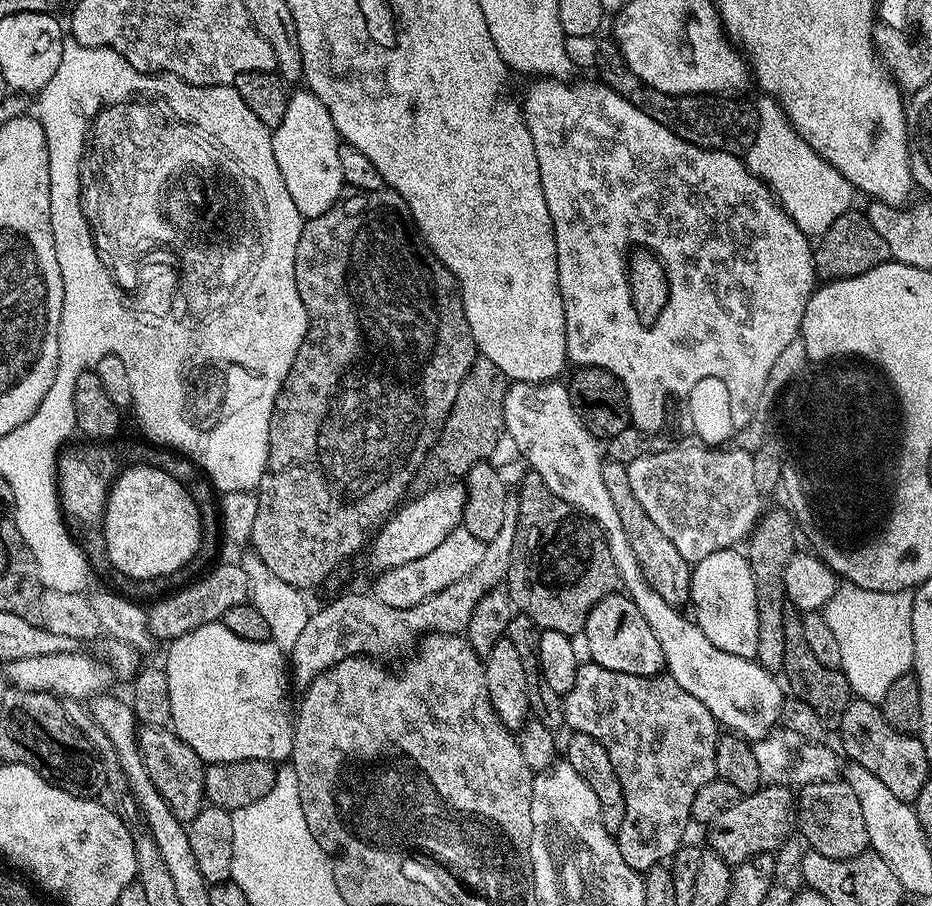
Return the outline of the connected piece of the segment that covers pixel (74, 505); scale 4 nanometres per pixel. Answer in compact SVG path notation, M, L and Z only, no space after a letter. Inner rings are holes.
M96 442L92 448L72 448L68 446L61 451L56 466L56 497L60 499L60 515L64 517L65 524L80 527L80 532L84 537L79 537L78 543L84 552L84 557L88 559L89 569L101 572L102 575L112 575L111 587L119 595L128 600L137 602L155 602L168 596L172 592L177 592L179 588L185 588L190 583L189 578L197 574L203 574L213 567L216 556L216 540L212 536L203 537L200 551L196 557L186 565L182 571L175 572L170 578L161 578L159 580L135 580L129 576L123 576L120 572L114 571L111 562L108 560L108 551L104 541L104 511L108 505L108 490L110 487L110 475L108 468L119 469L120 452L116 448L108 448L107 443ZM196 572L196 573L195 573ZM188 575L188 577L184 577Z

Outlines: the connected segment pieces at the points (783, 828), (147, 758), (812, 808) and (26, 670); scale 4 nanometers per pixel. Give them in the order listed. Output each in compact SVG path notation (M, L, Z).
M779 784L761 786L754 792L741 795L718 818L707 825L707 847L716 852L727 864L743 864L745 860L764 858L789 839L794 828L794 792L791 787Z
M141 727L138 732L140 741L140 753L142 762L146 762L146 770L158 786L158 794L166 798L170 810L180 820L185 822L193 820L198 813L206 807L204 799L204 770L205 763L200 759L182 738L177 736L171 727L167 728L149 728Z
M840 778L806 784L799 789L798 832L799 828L803 843L831 860L849 860L870 848L866 821L862 819L862 802L858 802L858 794Z
M83 650L46 654L42 658L18 658L7 661L3 668L9 682L24 691L21 693L53 692L54 695L60 696L59 698L81 702L91 701L92 697L107 693L111 689L108 687L114 683L112 670L107 663L87 656Z

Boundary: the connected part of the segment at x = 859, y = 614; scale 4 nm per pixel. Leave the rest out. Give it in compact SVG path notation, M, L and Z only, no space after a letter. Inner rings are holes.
M841 583L822 611L838 642L838 651L842 654L839 669L848 679L848 685L859 699L878 702L896 679L913 671L913 593L906 591L885 595L888 608L868 608L868 612L864 612L864 604L860 604L860 600L864 600L864 596L872 596L873 592L874 590L848 592L848 583ZM876 616L880 616L880 620L876 620Z

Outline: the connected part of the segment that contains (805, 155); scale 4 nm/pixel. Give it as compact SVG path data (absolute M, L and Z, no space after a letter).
M761 97L760 102L756 104L757 116L759 118L758 122L758 133L755 135L755 142L752 147L748 148L747 152L744 154L744 161L747 165L748 169L751 170L753 174L759 177L760 180L764 181L764 183L769 187L769 191L772 192L774 196L778 199L780 206L787 213L789 217L795 222L799 229L802 229L804 234L812 237L818 238L820 235L826 232L842 216L842 214L851 211L853 207L852 204L852 196L854 197L854 189L852 184L849 183L848 180L842 178L842 174L839 174L838 171L834 170L832 166L824 159L821 158L820 155L817 154L816 151L795 131L793 130L792 124L789 122L787 116L784 111L780 108L780 104L777 103L775 99L772 97Z

